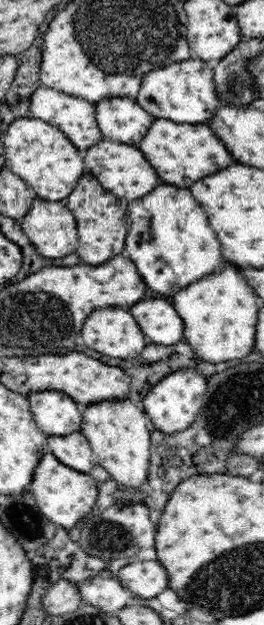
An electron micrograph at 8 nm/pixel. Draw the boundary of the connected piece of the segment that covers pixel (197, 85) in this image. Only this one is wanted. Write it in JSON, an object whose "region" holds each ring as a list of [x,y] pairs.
{"region":[[[195,57],[170,63],[167,67],[151,70],[143,76],[135,100],[154,119],[175,119],[175,123],[209,121],[219,107],[213,73],[212,63]]]}

